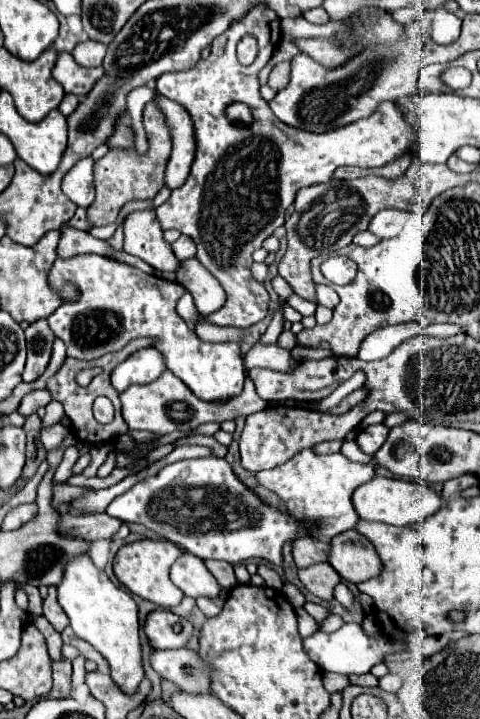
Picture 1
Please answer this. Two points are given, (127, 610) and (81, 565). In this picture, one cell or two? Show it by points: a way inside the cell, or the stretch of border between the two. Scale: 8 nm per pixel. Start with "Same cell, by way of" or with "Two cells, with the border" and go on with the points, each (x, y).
Same cell, by way of (125, 614)

